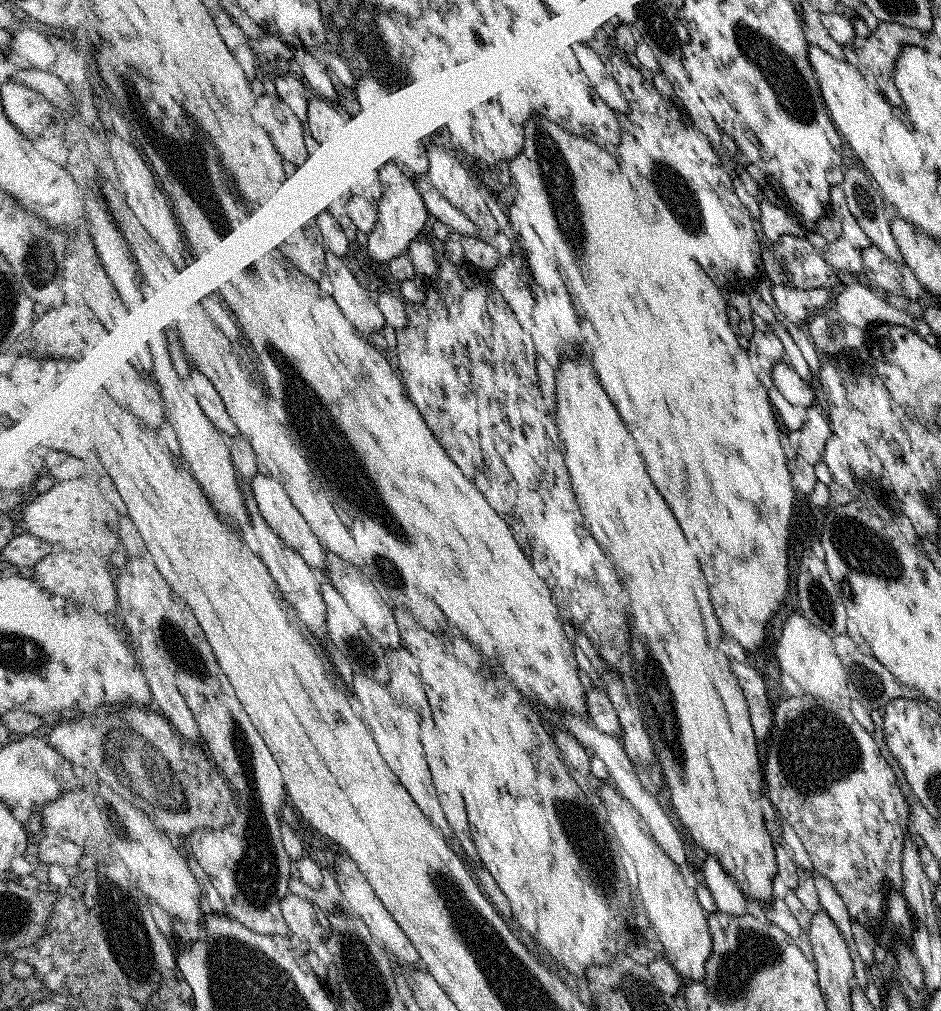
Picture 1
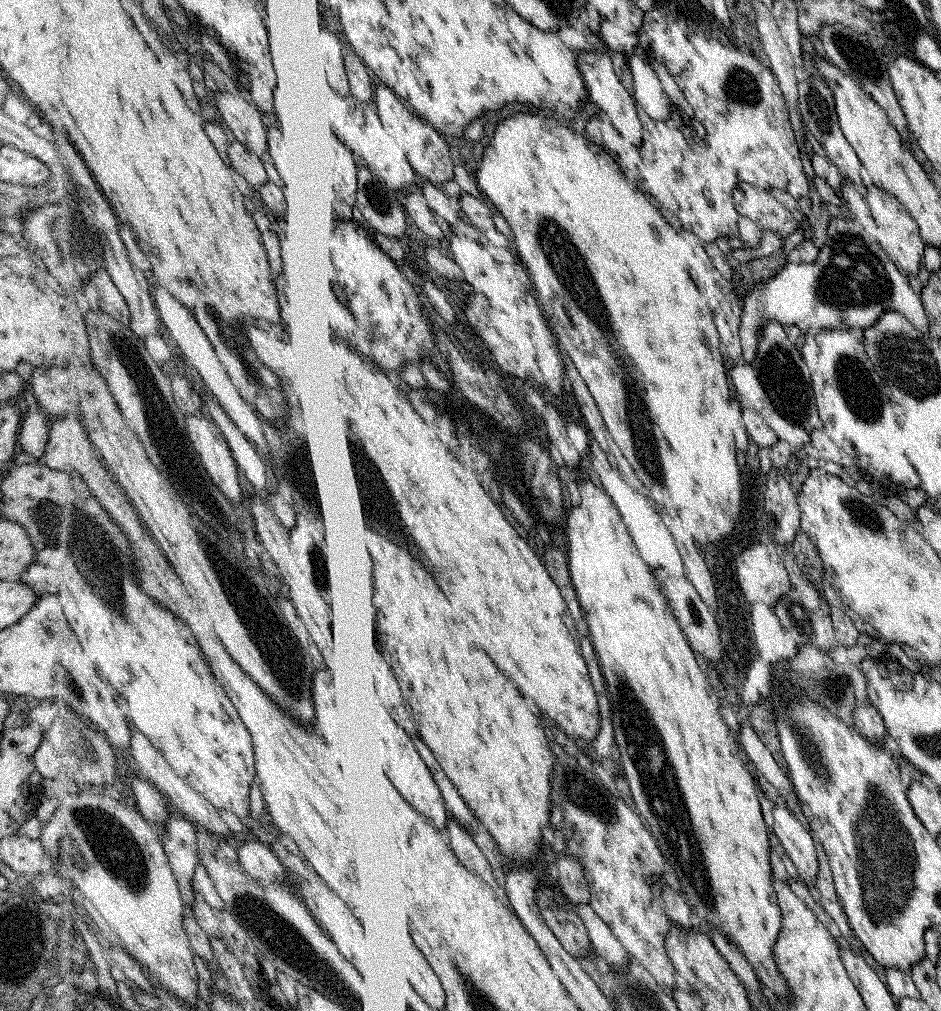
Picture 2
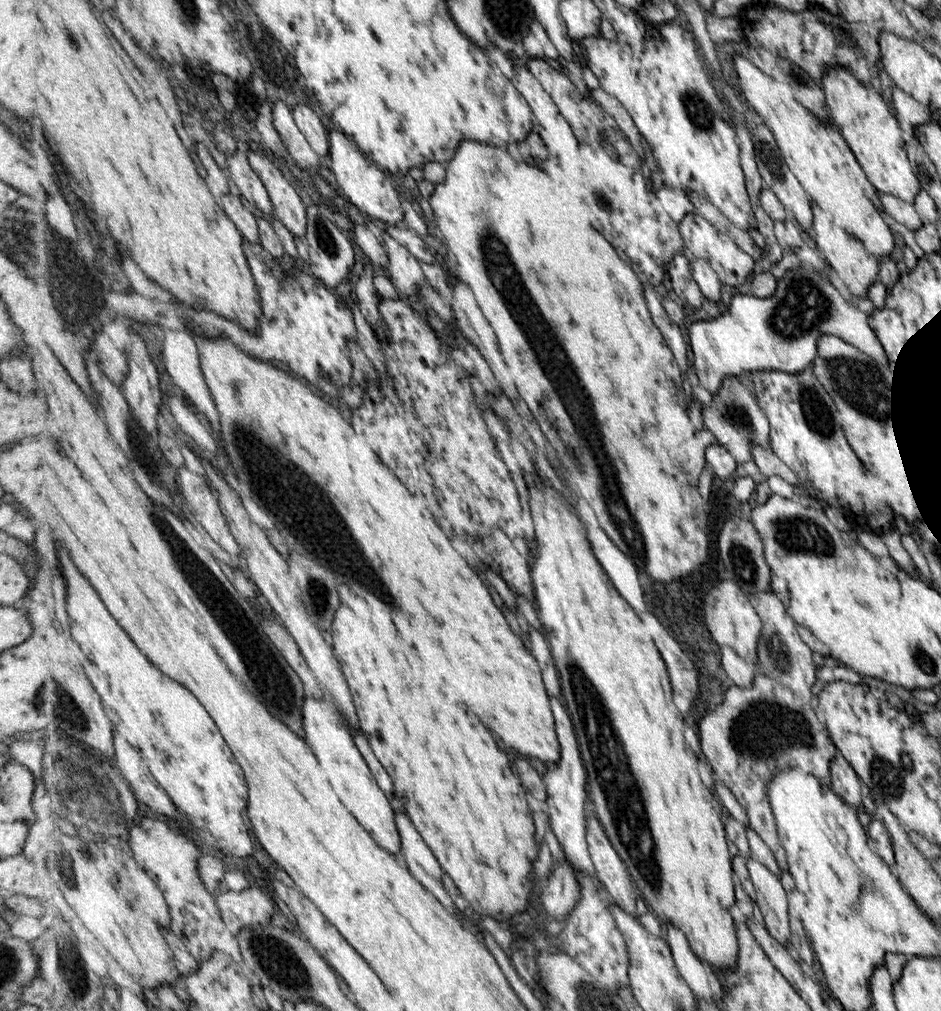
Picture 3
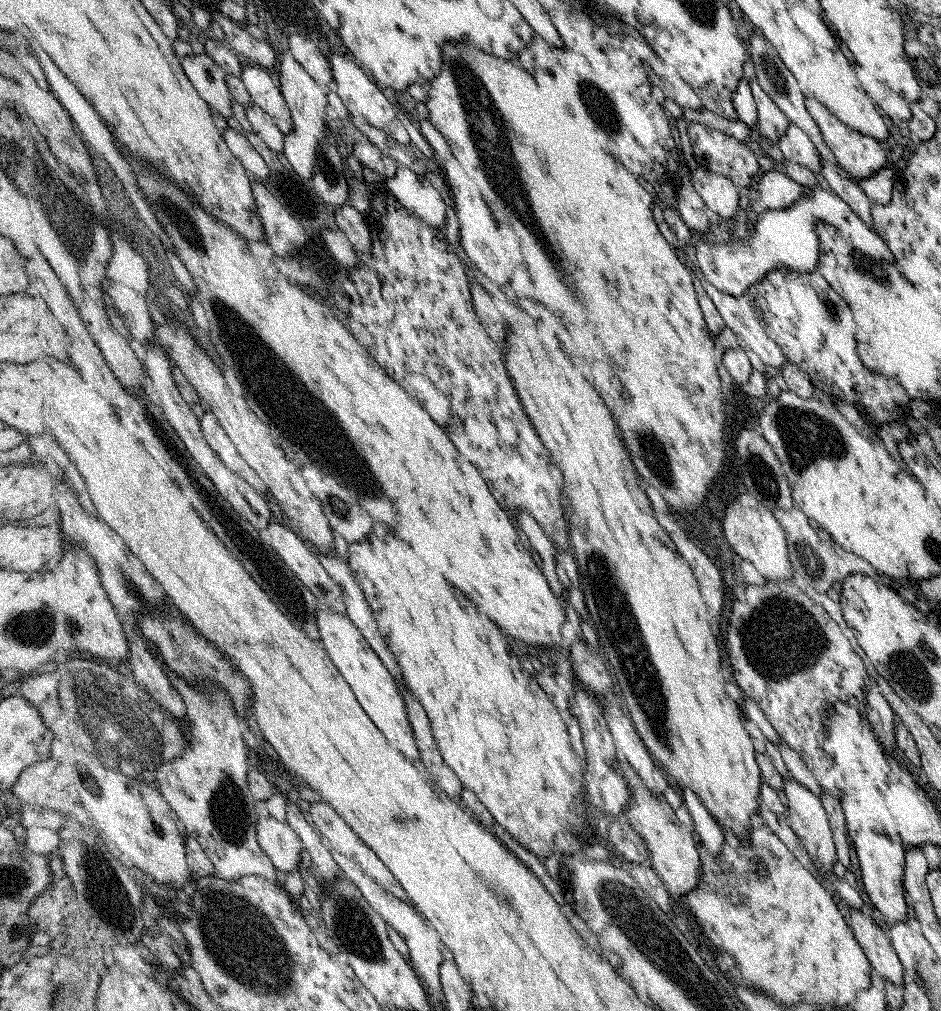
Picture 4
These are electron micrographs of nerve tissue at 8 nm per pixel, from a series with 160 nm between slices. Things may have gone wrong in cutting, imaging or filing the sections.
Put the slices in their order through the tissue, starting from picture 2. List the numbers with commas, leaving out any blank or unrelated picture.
2, 3, 4, 1

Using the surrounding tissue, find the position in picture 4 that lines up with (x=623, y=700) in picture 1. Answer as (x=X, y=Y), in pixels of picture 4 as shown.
(x=590, y=613)

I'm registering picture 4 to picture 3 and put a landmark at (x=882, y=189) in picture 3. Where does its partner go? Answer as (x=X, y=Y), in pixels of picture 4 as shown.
(x=867, y=73)

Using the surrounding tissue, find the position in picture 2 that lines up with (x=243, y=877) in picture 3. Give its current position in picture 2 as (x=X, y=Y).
(x=253, y=850)

